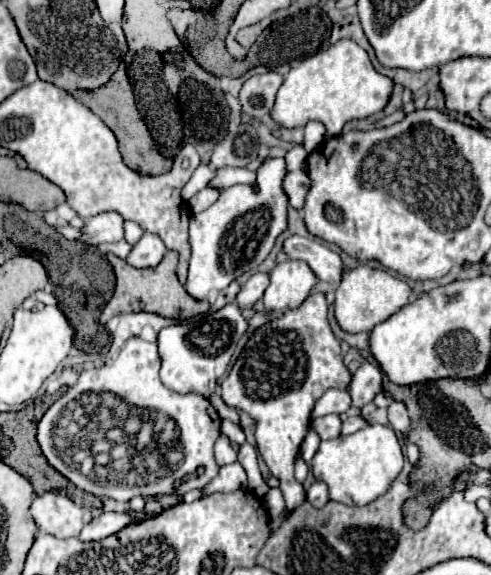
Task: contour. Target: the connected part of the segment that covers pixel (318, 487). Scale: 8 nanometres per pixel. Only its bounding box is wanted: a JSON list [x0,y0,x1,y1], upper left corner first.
[306,482,330,508]

